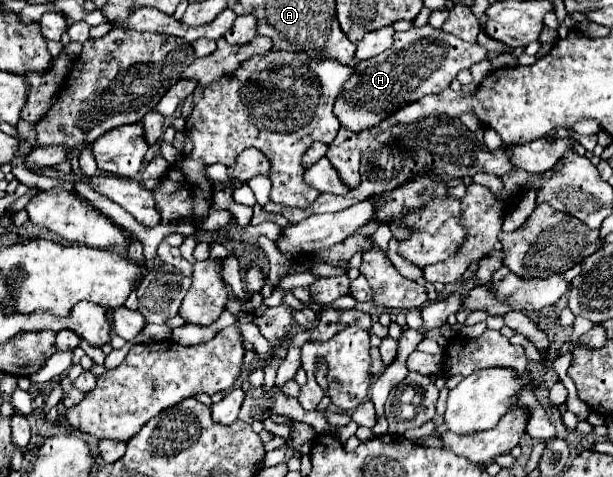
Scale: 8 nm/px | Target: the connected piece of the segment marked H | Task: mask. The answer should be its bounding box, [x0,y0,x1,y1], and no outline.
[333,24,487,132]

